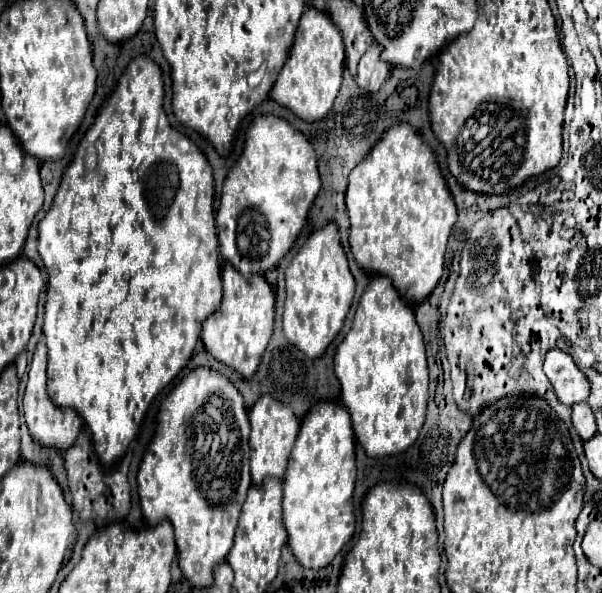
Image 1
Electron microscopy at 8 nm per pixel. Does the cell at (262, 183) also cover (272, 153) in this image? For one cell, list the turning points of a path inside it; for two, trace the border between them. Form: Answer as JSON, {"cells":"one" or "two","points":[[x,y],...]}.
{"cells":"one","points":[[266,174]]}

